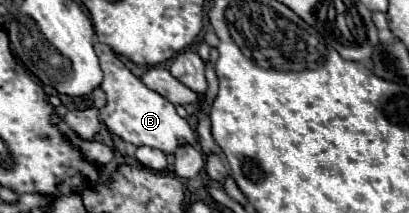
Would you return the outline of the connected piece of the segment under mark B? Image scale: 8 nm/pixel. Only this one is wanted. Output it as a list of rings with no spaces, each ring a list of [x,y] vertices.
[[[95,42],[95,52],[97,52],[97,58],[99,58],[101,70],[103,70],[103,82],[101,82],[99,88],[107,96],[107,102],[101,108],[101,120],[107,124],[107,128],[115,136],[119,136],[119,138],[123,138],[123,140],[127,140],[127,142],[131,142],[135,146],[153,146],[153,148],[159,148],[165,154],[173,152],[181,144],[195,144],[197,142],[195,132],[191,130],[187,120],[181,118],[175,112],[175,106],[169,100],[165,100],[163,96],[159,96],[155,90],[147,88],[115,56],[115,52],[109,46],[105,46],[101,42]]]

